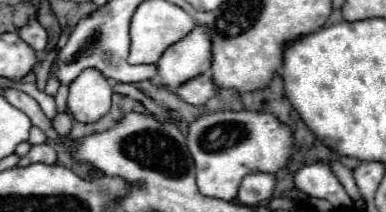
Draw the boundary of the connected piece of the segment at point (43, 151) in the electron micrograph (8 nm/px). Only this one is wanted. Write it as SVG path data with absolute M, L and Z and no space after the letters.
M40 144L40 146L32 146L30 152L26 156L20 158L18 166L30 166L34 162L42 162L42 164L56 164L56 150L50 144Z

